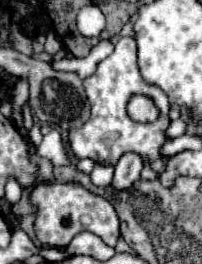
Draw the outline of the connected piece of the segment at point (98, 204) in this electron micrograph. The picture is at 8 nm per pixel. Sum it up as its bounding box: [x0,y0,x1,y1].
[30,181,118,247]

